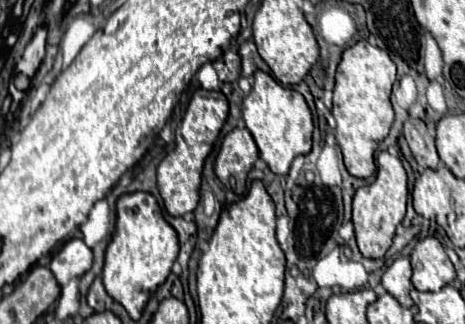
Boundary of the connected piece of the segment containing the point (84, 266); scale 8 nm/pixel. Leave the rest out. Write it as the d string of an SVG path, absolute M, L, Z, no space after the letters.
M73 238L63 244L63 248L53 256L49 268L55 274L59 286L65 286L69 280L83 276L93 262L93 252L79 238Z

